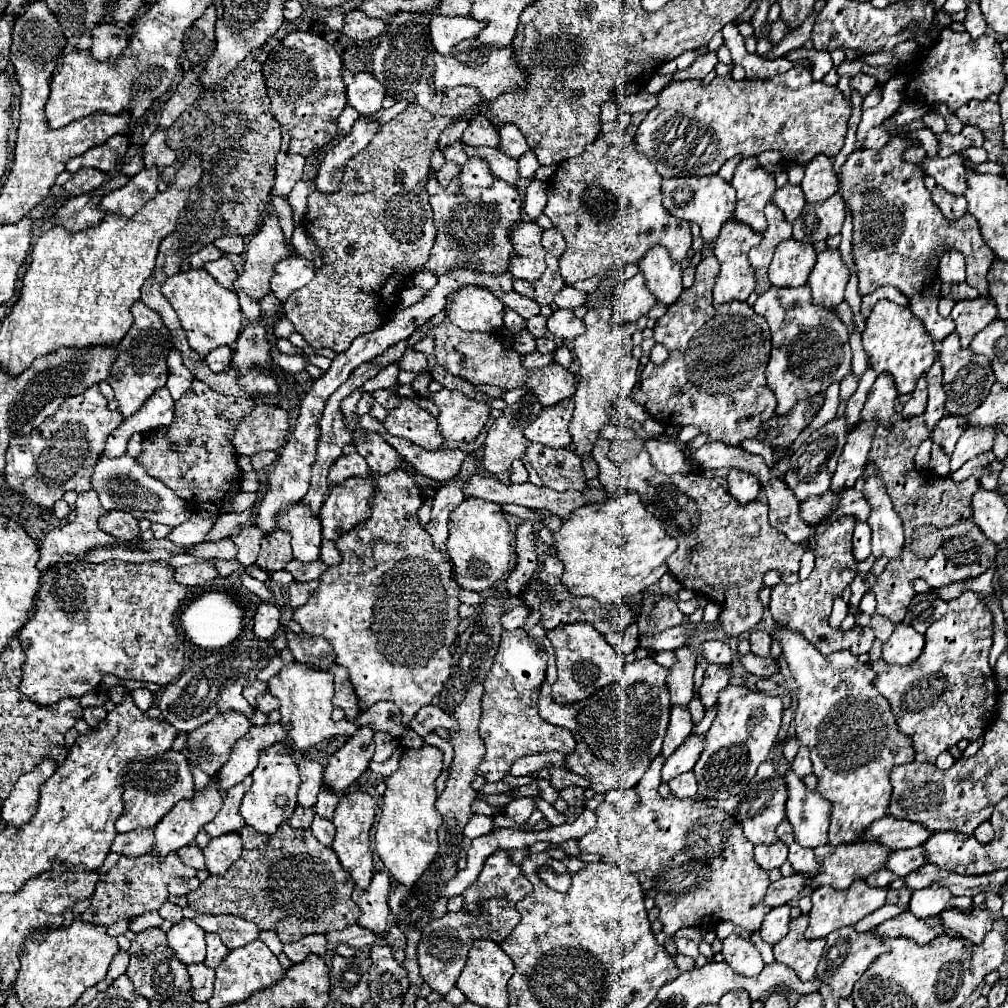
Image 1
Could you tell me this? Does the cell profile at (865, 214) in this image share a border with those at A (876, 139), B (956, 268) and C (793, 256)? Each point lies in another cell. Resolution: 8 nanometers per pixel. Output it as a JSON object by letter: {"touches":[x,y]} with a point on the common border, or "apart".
{"A":{"touches":[881,146]},"B":{"touches":[955,251]},"C":"apart"}

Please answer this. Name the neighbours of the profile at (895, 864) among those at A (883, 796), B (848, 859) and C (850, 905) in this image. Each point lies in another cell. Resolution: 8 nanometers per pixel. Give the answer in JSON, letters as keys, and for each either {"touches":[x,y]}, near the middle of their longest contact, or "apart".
{"A":"apart","B":{"touches":[887,858]},"C":"apart"}

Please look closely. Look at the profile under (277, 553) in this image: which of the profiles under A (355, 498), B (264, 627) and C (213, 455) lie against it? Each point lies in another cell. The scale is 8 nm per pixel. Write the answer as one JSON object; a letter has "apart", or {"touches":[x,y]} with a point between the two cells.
{"A":"apart","B":"apart","C":"apart"}

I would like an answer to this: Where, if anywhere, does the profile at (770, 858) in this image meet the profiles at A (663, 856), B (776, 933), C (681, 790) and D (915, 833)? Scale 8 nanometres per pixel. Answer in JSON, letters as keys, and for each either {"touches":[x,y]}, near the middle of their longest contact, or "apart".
{"A":{"touches":[757,862]},"B":"apart","C":"apart","D":"apart"}

